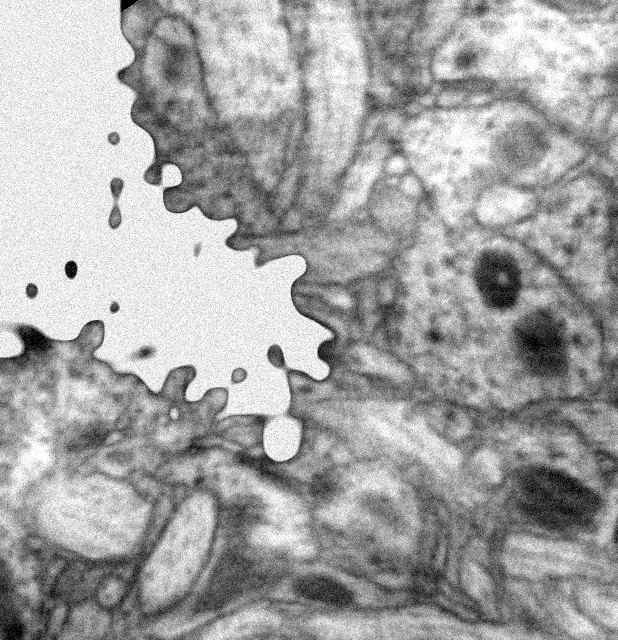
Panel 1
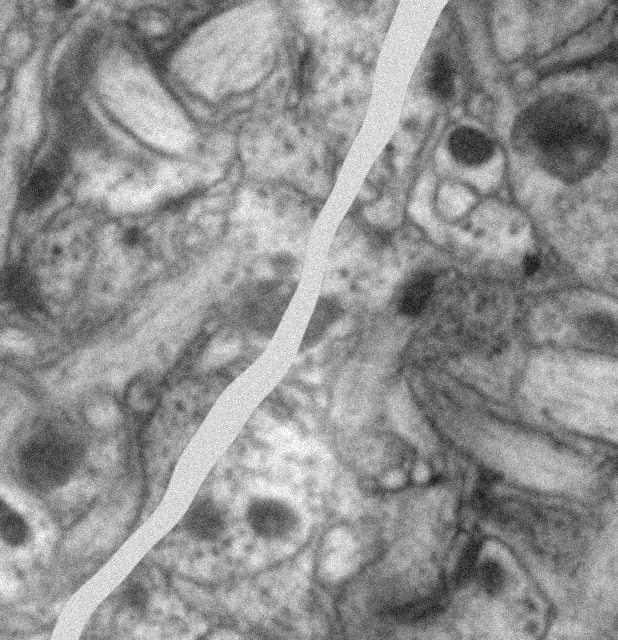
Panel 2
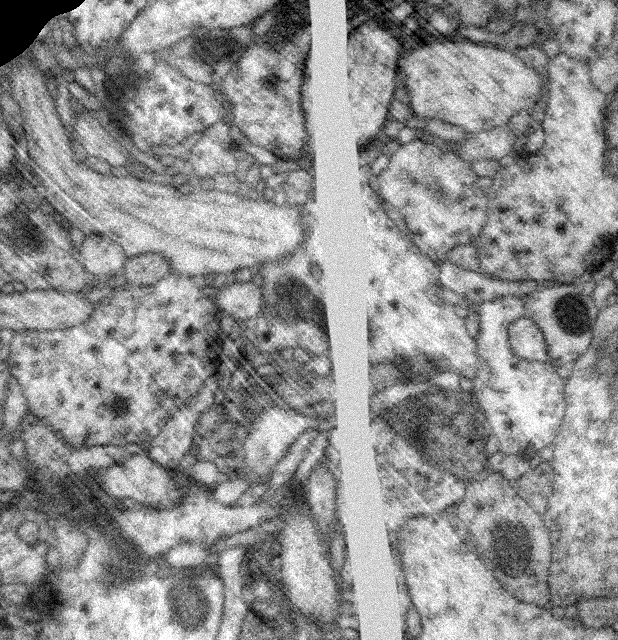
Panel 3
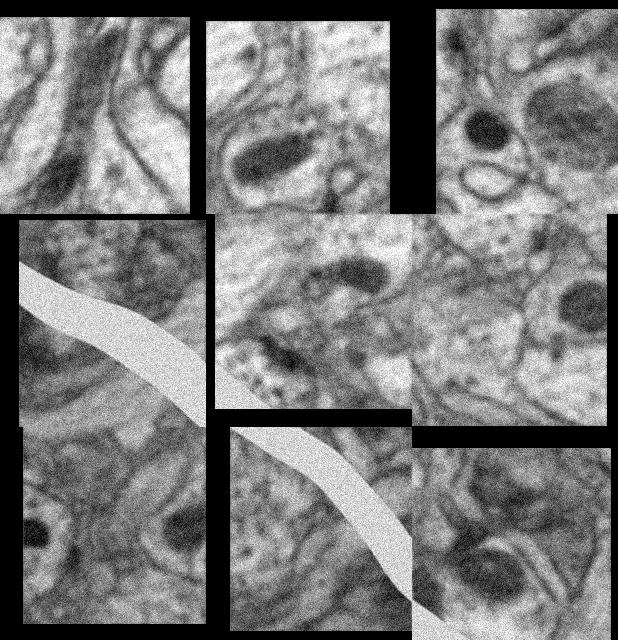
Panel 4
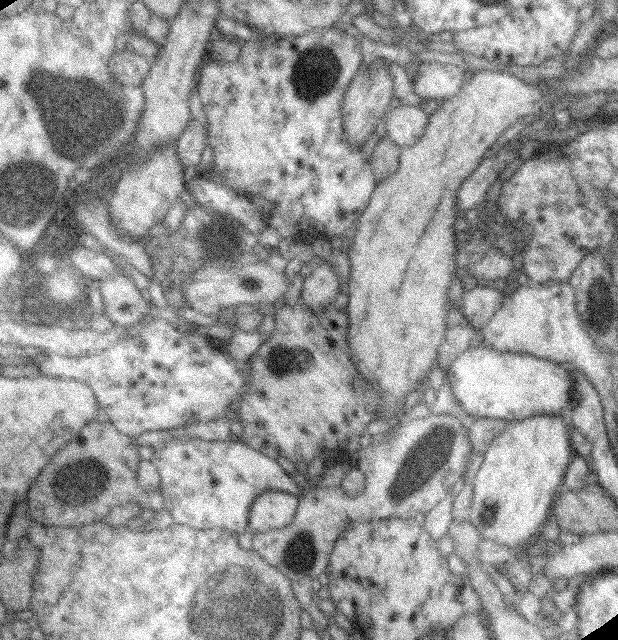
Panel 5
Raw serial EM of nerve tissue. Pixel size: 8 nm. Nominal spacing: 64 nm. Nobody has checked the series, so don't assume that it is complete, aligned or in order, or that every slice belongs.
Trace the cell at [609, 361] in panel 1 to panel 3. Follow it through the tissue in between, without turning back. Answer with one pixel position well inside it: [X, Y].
[14, 409]

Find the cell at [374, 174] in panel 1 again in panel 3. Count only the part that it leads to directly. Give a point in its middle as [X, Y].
[271, 433]

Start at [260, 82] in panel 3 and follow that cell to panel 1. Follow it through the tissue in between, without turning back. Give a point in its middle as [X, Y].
[262, 531]

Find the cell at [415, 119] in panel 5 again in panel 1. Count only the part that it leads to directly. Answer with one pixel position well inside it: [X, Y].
[484, 470]

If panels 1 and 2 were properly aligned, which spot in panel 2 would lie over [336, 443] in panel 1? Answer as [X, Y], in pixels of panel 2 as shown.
[169, 271]

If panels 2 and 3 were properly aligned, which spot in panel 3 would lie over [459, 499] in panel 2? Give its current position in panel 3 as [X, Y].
[230, 535]

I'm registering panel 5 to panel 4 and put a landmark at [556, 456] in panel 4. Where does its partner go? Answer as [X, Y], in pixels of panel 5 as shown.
[28, 351]

